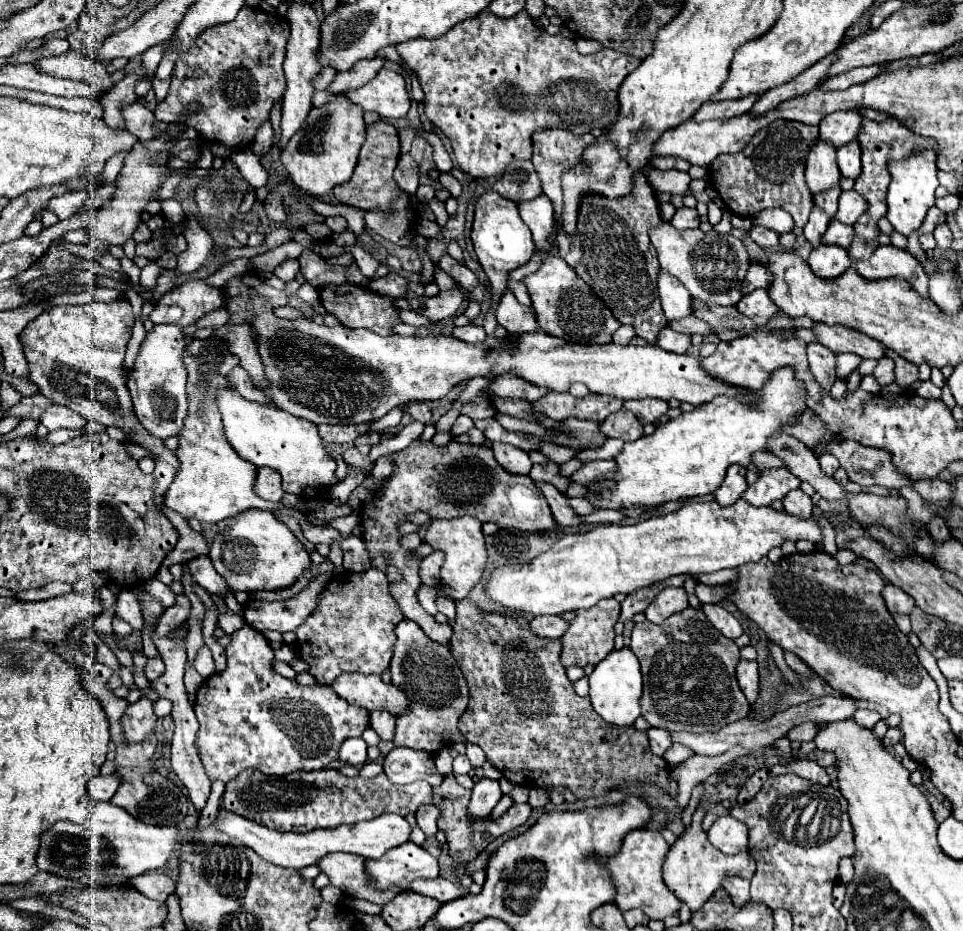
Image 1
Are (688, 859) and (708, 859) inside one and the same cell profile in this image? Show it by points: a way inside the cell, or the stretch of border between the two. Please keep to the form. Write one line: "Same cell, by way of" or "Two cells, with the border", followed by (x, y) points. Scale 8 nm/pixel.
Same cell, by way of (698, 857)

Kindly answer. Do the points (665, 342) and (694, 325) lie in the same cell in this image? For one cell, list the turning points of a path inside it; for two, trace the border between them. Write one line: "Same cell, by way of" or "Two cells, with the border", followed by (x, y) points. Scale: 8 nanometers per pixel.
Two cells, with the border (668, 325), (671, 328), (673, 328), (673, 330), (691, 335)

